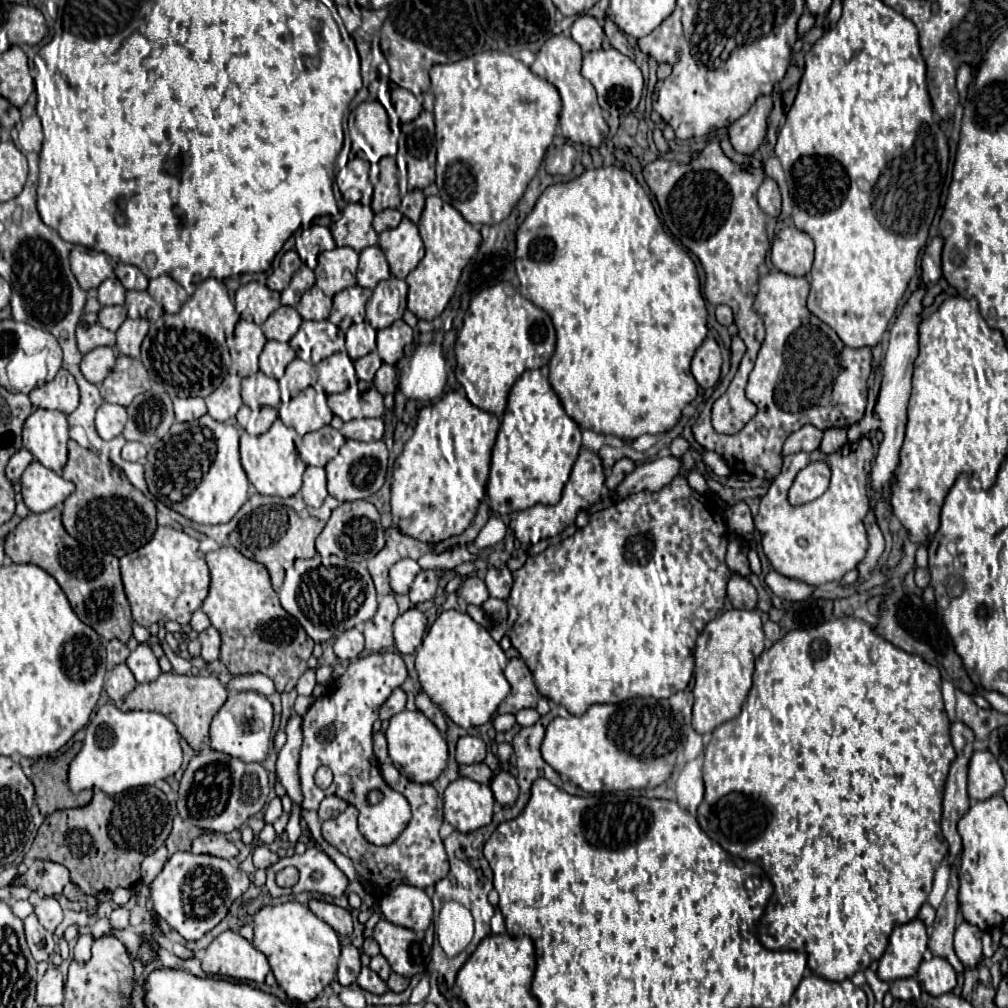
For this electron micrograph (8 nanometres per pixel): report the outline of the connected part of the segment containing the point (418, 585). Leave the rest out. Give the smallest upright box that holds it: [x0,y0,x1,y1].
[408,569,440,605]

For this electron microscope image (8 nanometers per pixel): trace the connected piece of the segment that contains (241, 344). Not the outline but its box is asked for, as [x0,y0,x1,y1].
[227,319,266,377]

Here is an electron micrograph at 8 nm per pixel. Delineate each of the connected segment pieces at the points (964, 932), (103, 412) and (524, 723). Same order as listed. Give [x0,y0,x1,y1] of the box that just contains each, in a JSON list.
[[954,921,982,967],[96,403,126,441],[515,708,540,727]]

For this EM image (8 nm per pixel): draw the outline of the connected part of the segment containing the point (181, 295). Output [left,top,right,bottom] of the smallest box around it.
[148,275,188,313]

